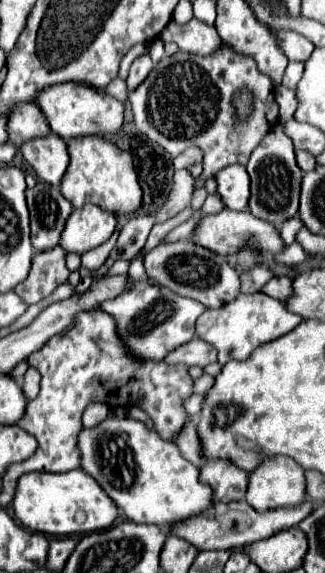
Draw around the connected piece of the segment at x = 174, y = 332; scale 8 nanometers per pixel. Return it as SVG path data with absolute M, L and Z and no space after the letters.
M143 283L139 285L139 289L123 293L119 301L107 301L107 305L103 305L103 311L115 317L115 321L119 323L119 335L123 337L131 353L135 353L135 357L159 361L165 359L167 353L181 347L183 343L189 343L195 337L195 321L205 311L205 305L195 299L171 293L171 289L163 285L153 283L151 287L151 283Z

